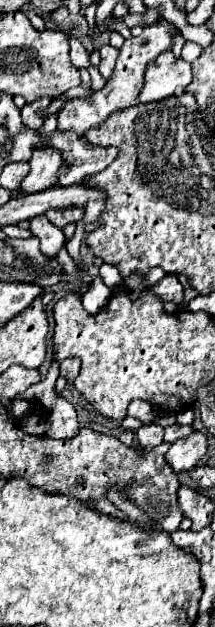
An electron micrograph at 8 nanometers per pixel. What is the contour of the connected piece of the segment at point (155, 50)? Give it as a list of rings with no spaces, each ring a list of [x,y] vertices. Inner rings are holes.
[[[161,21],[155,23],[151,27],[145,27],[143,33],[139,37],[131,37],[125,41],[123,49],[119,51],[119,59],[117,59],[117,67],[113,77],[107,81],[107,85],[101,91],[95,91],[91,99],[71,99],[63,105],[63,111],[59,113],[59,131],[75,131],[81,141],[87,141],[83,137],[83,131],[97,127],[99,123],[103,123],[113,111],[117,109],[125,109],[131,107],[133,103],[139,103],[137,95],[141,91],[141,83],[143,83],[143,73],[145,67],[149,63],[149,59],[155,59],[159,55],[159,51],[167,51],[171,49],[171,37],[173,33],[179,33],[171,23]]]

